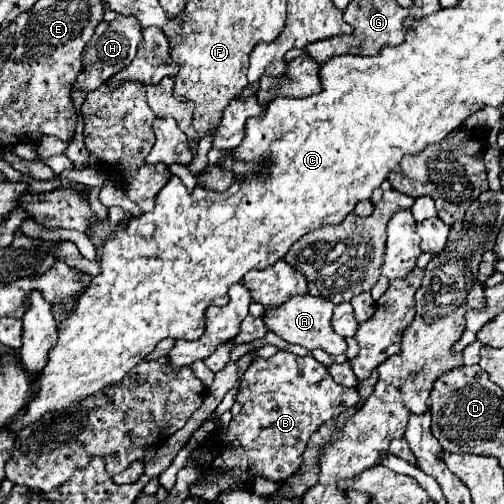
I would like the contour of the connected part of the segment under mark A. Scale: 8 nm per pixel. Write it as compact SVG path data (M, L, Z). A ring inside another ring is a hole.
M296 294L296 296L290 296L282 306L266 310L262 314L262 318L264 318L266 328L270 332L274 332L276 336L280 336L282 340L286 340L290 344L298 344L298 346L302 346L306 350L322 348L324 352L336 356L336 354L346 352L346 340L342 336L338 336L330 326L332 310L334 310L334 304L330 300L310 296L310 294Z

